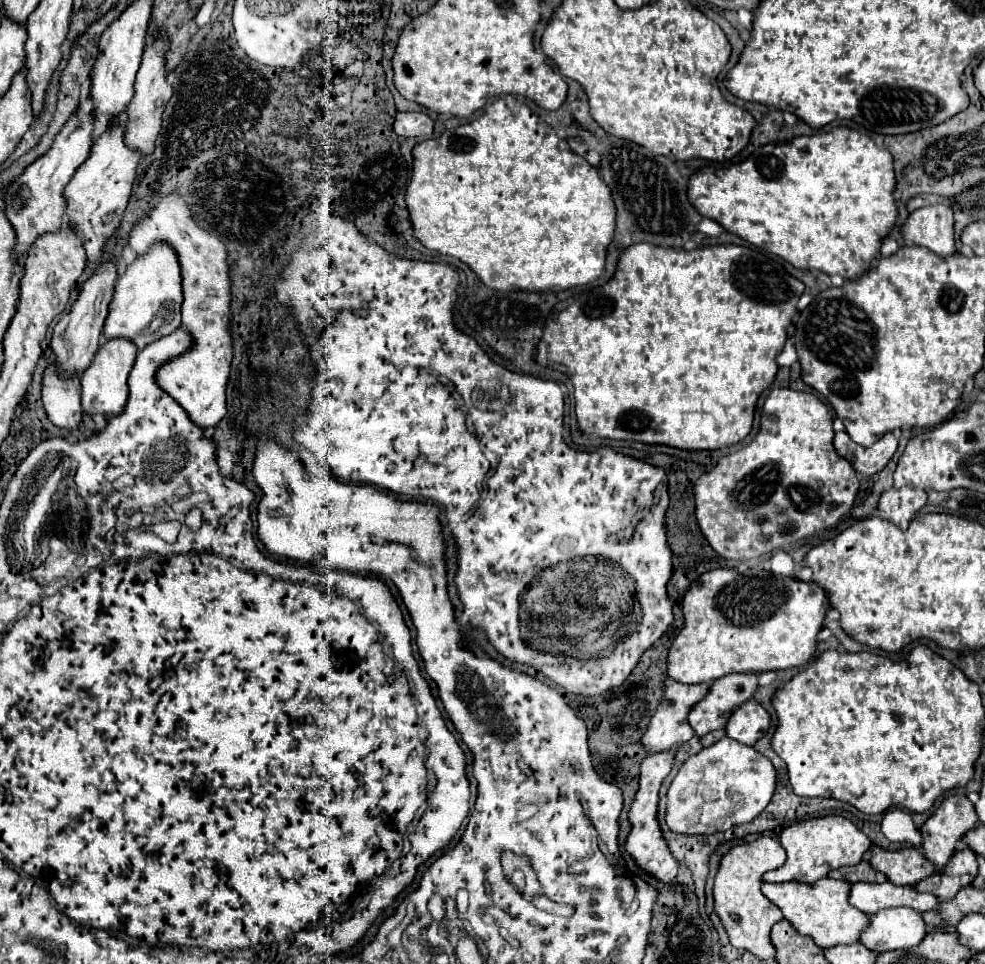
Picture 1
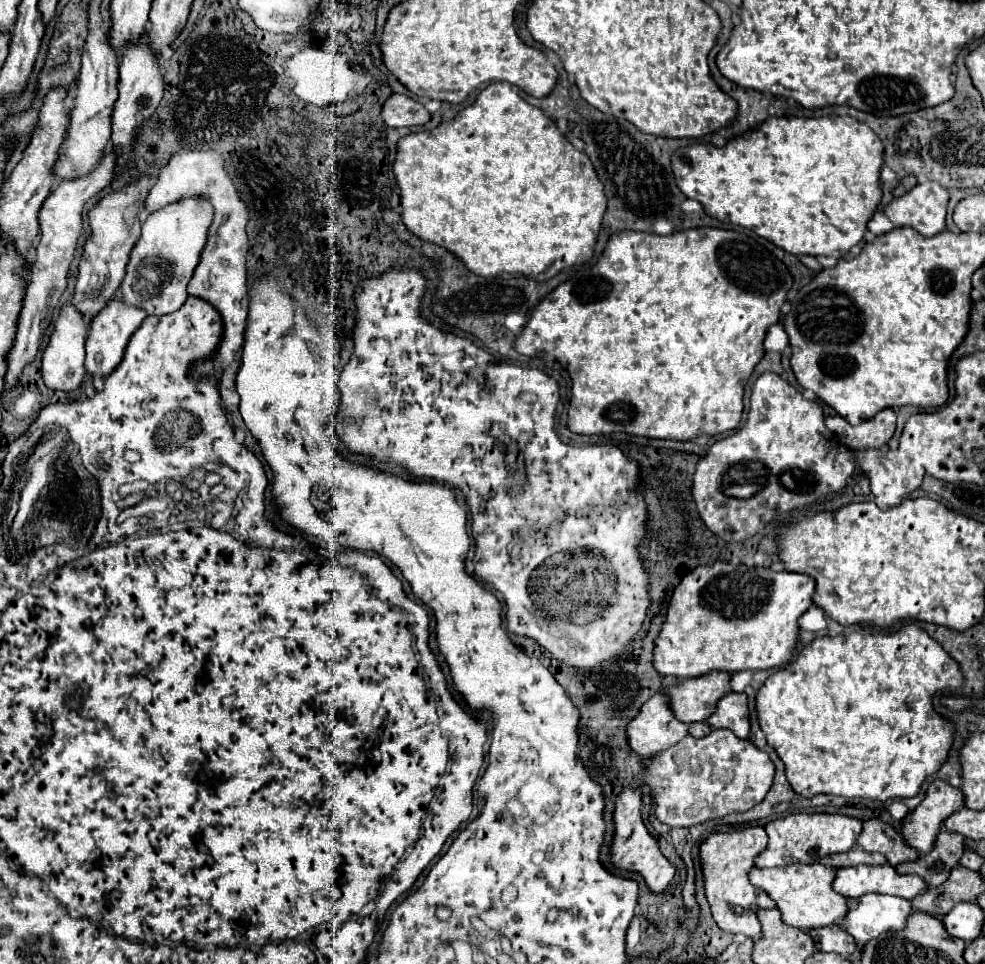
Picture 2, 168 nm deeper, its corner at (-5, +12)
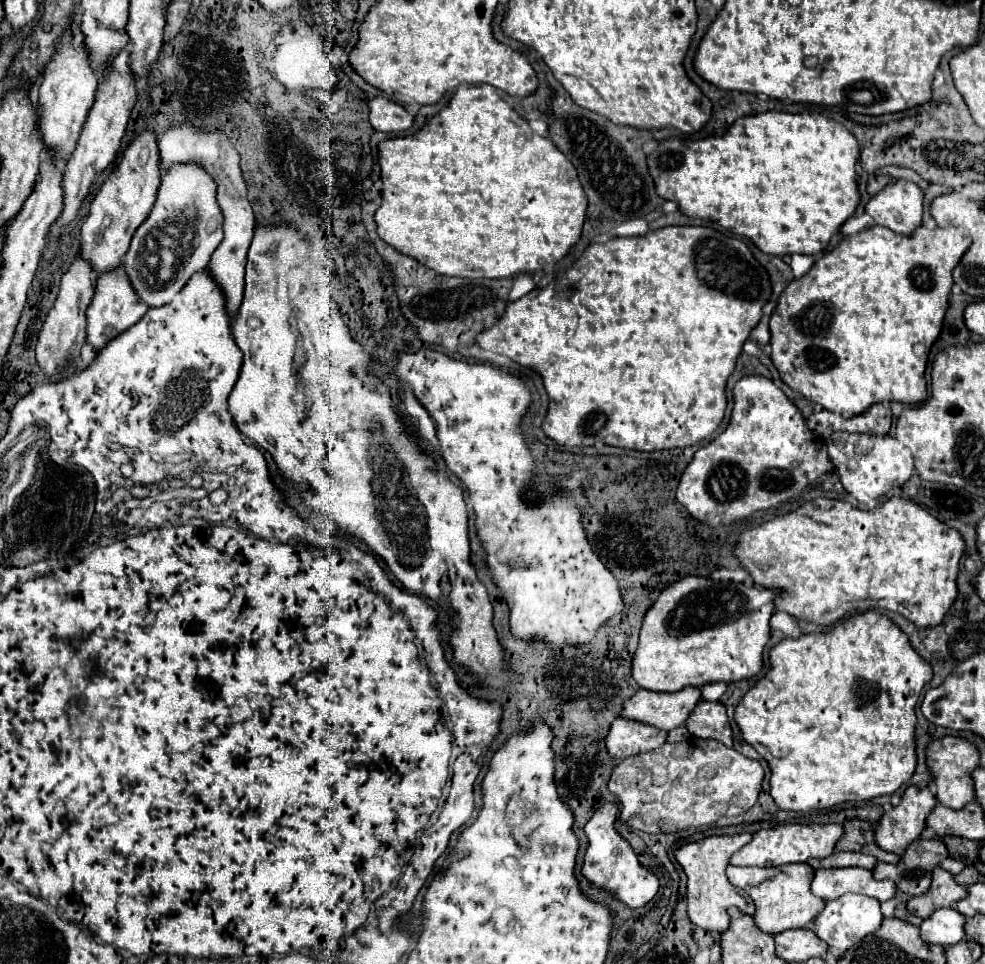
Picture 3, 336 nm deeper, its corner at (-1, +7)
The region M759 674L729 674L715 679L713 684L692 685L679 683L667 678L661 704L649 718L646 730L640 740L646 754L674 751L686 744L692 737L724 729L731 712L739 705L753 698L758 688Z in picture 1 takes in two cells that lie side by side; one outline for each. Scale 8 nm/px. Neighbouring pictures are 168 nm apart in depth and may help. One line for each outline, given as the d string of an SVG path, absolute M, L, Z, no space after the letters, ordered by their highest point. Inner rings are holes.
M729 674L715 679L696 705L688 711L687 721L695 736L724 729L731 712L753 698L759 674Z
M671 678L666 679L661 704L657 706L655 713L649 718L647 728L640 740L640 746L643 746L646 754L674 751L676 747L686 744L695 736L687 721L688 711L691 711L691 708L704 695L707 695L708 687L710 685L707 684L687 686L687 684L675 682Z

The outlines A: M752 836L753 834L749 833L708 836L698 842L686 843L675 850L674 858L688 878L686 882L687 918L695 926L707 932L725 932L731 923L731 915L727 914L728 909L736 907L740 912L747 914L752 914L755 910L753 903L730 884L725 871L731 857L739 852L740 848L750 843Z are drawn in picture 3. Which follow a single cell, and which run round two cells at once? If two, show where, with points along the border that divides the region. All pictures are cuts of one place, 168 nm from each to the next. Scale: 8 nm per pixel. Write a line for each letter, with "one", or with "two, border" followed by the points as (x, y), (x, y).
A: one

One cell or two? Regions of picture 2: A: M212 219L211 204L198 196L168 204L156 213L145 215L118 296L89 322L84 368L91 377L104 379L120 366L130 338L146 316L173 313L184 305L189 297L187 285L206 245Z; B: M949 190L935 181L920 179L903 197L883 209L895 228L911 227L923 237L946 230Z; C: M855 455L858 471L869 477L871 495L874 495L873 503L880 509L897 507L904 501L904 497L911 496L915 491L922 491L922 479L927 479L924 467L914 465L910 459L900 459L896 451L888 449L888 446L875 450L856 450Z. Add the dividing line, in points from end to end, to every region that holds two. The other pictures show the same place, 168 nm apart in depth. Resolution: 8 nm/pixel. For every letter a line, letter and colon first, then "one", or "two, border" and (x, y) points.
A: two, border (118, 295), (123, 302), (139, 307), (147, 315)
B: one
C: one

